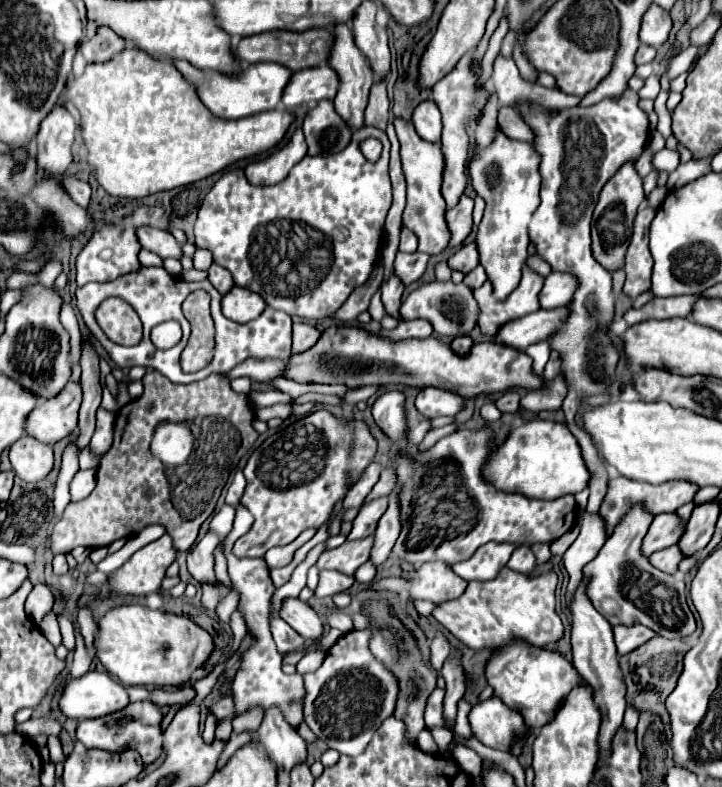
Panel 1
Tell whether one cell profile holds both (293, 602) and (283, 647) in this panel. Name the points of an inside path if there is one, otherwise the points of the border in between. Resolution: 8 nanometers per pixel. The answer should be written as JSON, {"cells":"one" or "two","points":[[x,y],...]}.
{"cells":"two","points":[[279,616],[282,619],[285,619],[288,622],[288,625],[290,625],[290,627],[293,627],[305,640],[309,642]]}

